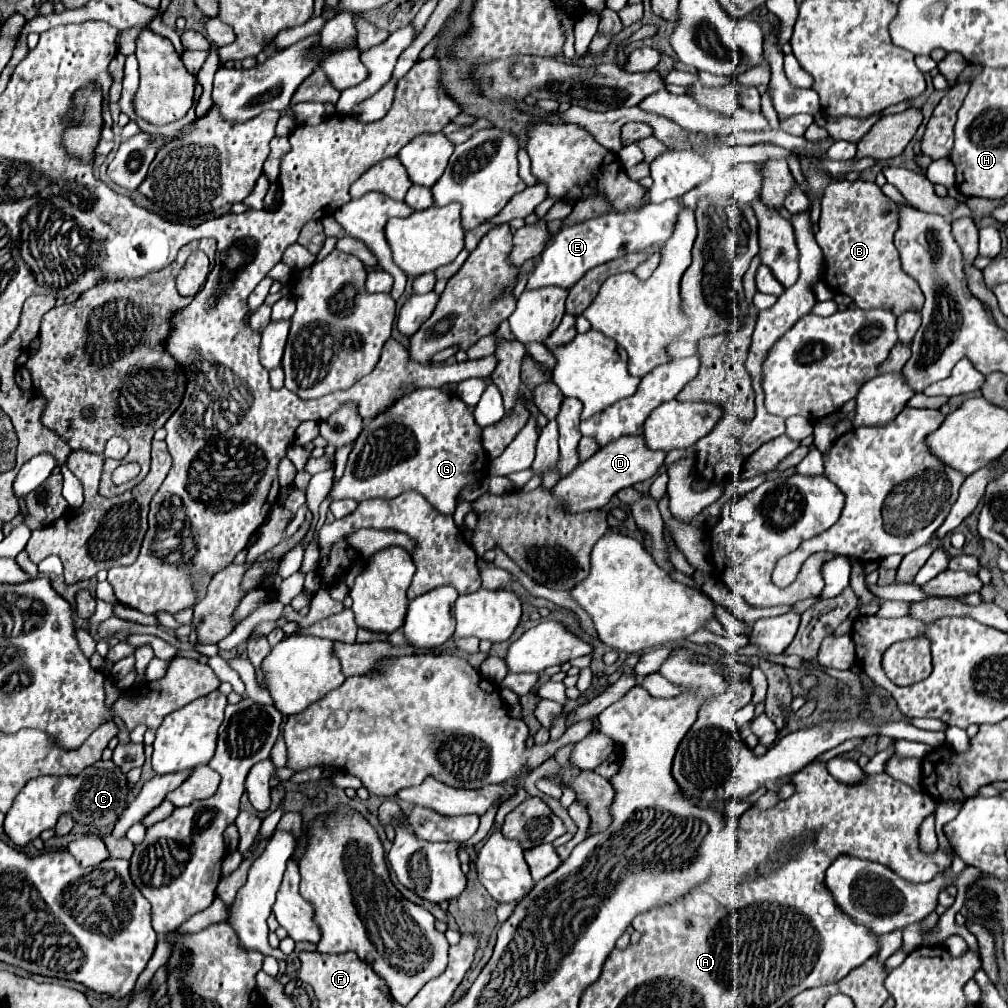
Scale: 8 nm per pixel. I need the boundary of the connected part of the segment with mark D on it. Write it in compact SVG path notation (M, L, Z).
M642 435L638 437L624 437L618 441L608 443L606 447L600 447L590 459L582 461L570 475L560 479L552 487L552 495L562 503L562 509L566 513L582 513L592 509L602 509L608 505L610 497L618 493L624 487L632 487L638 481L646 481L658 473L666 459L664 451L652 451L644 445Z

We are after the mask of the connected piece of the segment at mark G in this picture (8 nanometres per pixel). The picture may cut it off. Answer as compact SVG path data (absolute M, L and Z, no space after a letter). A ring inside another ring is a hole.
M424 389L414 391L406 397L402 397L396 405L392 405L388 411L380 413L376 419L370 419L364 431L360 433L360 439L354 443L344 475L332 485L330 489L330 501L336 499L372 499L372 497L384 497L392 499L404 491L416 491L428 499L428 503L444 515L452 515L456 509L458 495L470 485L478 483L488 475L488 455L482 445L482 429L474 421L474 407L466 405L458 395L454 393L442 393L440 389Z

